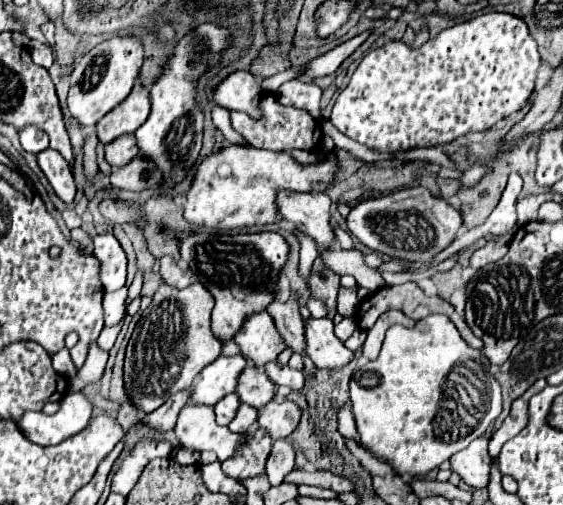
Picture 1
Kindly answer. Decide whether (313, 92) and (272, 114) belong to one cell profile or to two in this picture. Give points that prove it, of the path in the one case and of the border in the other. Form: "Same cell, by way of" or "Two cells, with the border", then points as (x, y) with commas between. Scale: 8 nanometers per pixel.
Two cells, with the border (274, 95), (279, 104), (292, 106), (299, 110), (306, 110), (318, 121)

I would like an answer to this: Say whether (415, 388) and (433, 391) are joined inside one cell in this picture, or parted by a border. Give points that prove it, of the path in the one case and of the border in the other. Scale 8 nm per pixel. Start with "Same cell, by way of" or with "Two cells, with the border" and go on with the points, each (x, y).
Same cell, by way of (424, 389)

